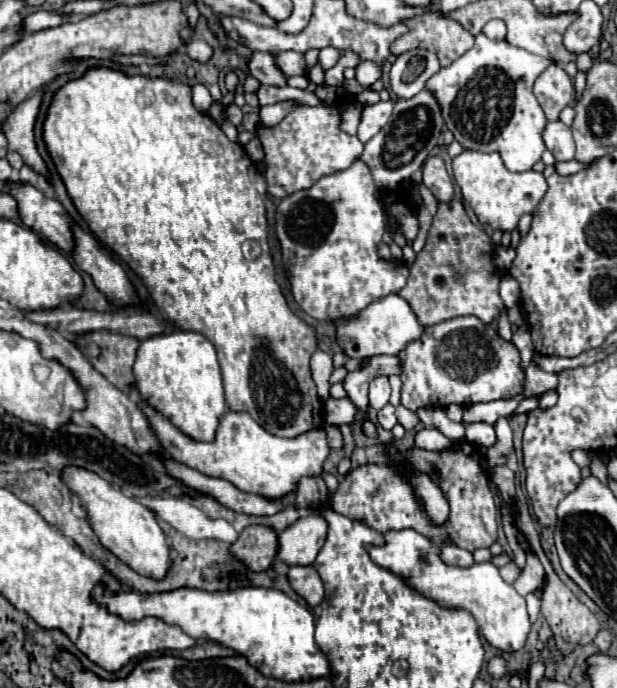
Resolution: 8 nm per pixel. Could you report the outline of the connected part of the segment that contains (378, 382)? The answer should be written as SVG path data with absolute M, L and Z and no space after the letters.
M380 375L370 383L370 407L380 411L390 399L390 383L388 377Z

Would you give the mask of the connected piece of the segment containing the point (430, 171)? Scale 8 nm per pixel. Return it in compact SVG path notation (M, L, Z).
M428 157L424 163L424 185L434 193L438 201L452 201L454 183L446 171L442 157Z

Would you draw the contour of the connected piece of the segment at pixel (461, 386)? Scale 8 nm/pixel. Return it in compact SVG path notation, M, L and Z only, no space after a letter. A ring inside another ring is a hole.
M454 317L454 319L446 319L438 325L432 325L424 331L422 339L410 343L410 347L406 347L406 351L402 351L400 355L402 359L402 381L404 381L404 389L402 389L402 405L408 407L410 411L416 411L420 407L446 407L450 403L456 405L474 405L474 403L484 403L484 401L494 401L494 399L512 399L514 395L524 391L524 367L520 365L520 353L516 349L516 345L512 341L502 341L502 337L496 333L496 329L492 325L484 325L478 317Z

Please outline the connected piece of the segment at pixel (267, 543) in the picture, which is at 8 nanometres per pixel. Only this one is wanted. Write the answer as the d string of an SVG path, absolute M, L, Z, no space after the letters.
M250 525L240 533L240 537L230 547L232 557L244 563L252 571L270 569L276 551L278 551L278 535L274 529L264 525Z

